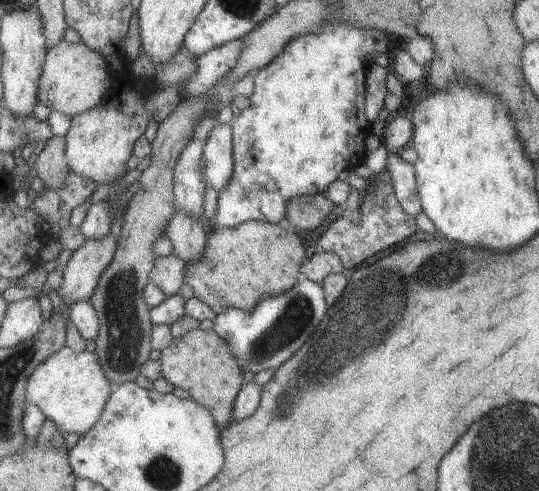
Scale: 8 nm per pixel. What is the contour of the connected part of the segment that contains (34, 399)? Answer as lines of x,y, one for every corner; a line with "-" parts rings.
65,345
41,362
29,376
26,404
41,408
43,416
53,420
62,433
75,433
81,437
97,424
113,389
97,360
97,354
88,351
76,353

